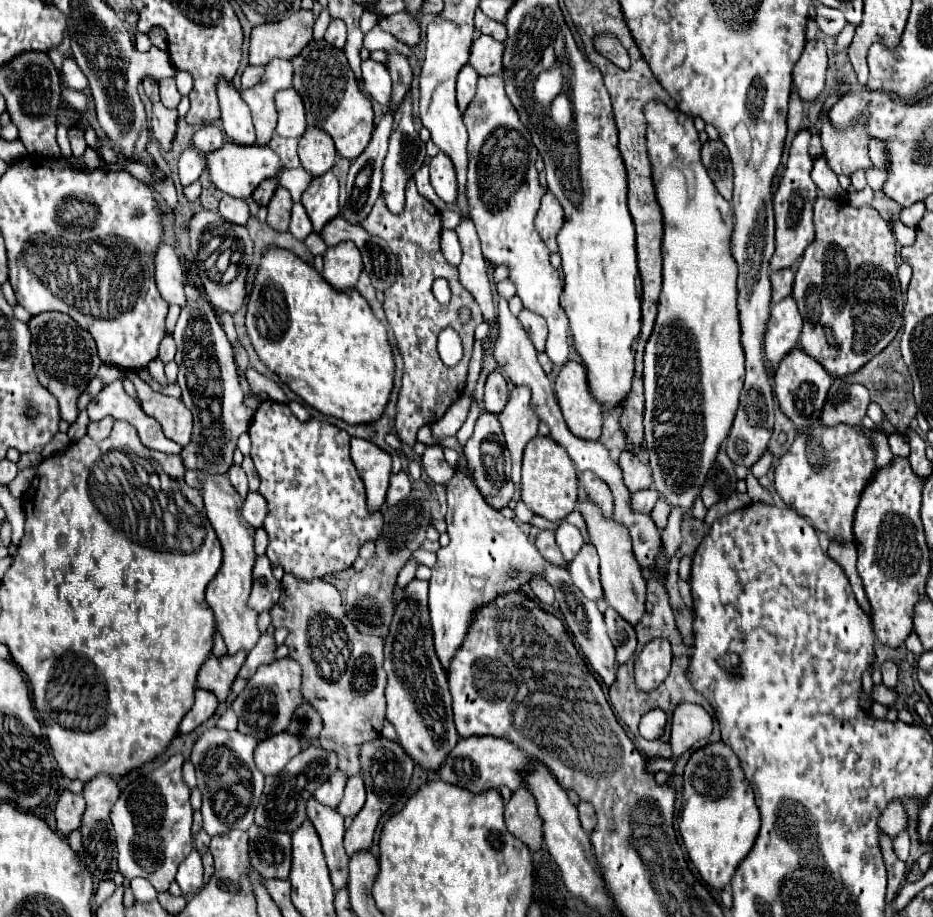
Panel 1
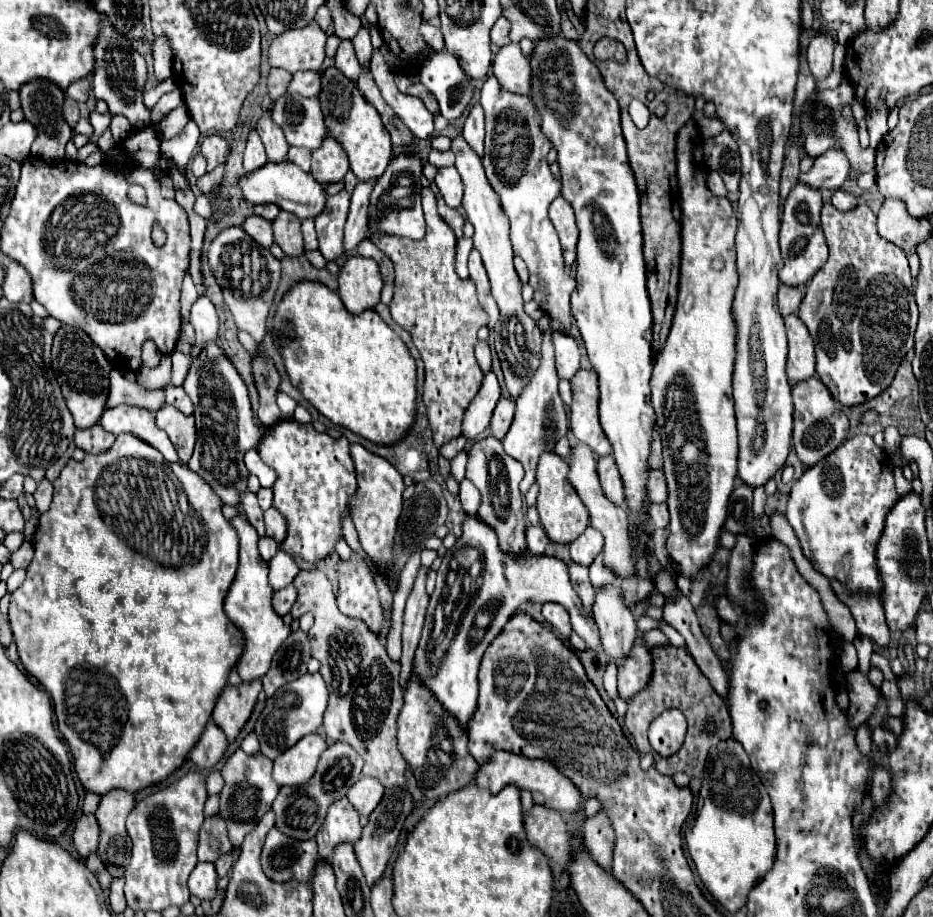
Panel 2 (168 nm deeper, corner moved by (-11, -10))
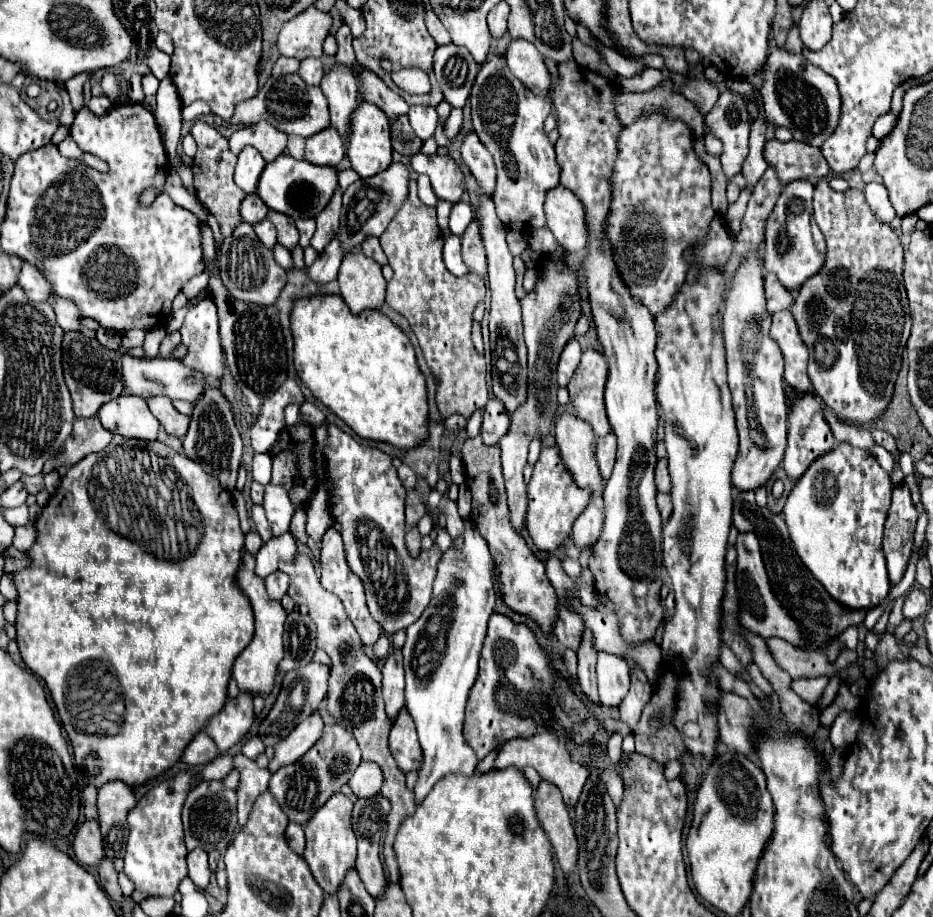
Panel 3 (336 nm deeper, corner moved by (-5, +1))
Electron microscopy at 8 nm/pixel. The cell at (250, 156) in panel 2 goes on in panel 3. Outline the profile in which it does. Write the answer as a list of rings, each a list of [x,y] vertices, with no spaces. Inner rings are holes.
[[[248,146],[238,154],[238,164],[236,164],[236,172],[234,172],[234,182],[238,188],[242,188],[246,194],[256,194],[258,188],[258,180],[260,180],[260,172],[264,170],[266,162],[260,156],[260,152],[256,152],[256,148]]]

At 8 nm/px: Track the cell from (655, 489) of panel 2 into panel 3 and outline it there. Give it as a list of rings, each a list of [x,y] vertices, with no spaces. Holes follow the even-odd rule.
[[[666,458],[658,460],[658,464],[656,464],[656,486],[658,486],[658,492],[670,492],[670,488],[672,488],[672,480],[670,480],[670,474],[668,474],[668,460]]]

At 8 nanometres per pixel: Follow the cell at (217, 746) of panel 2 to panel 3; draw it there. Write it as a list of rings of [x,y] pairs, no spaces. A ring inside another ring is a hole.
[[[200,732],[200,734],[188,744],[188,748],[184,750],[182,760],[184,760],[186,764],[190,764],[190,766],[202,766],[202,764],[212,762],[216,756],[218,756],[216,744],[210,740],[208,734]]]

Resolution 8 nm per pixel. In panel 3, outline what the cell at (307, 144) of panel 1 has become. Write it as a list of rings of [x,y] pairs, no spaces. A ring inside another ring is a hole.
[[[328,126],[322,132],[310,136],[306,140],[306,160],[318,166],[338,166],[338,162],[344,158],[346,148],[336,132],[336,128]]]

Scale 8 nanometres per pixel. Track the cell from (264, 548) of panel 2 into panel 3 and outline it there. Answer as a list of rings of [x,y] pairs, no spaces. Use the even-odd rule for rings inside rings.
[[[254,530],[248,532],[248,534],[246,534],[246,552],[254,556],[254,554],[260,550],[260,546],[262,546],[262,538],[260,538],[260,534],[254,532]]]

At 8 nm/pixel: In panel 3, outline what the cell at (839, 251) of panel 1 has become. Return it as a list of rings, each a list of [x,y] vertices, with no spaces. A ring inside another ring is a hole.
[[[826,178],[820,180],[814,190],[814,218],[828,244],[826,264],[816,276],[804,282],[790,308],[796,318],[800,338],[810,354],[808,376],[814,392],[840,422],[852,426],[874,424],[884,416],[892,400],[894,384],[902,366],[902,352],[912,326],[906,288],[902,282],[904,248],[896,230],[890,224],[876,220],[860,190],[848,188],[846,192],[834,192]]]

